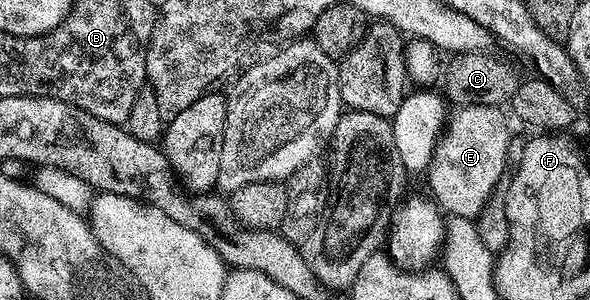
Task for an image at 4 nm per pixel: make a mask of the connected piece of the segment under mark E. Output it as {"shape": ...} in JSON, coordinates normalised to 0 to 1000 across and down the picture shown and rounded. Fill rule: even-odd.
{"shape":[[[785,350],[776,373],[768,400],[764,390],[727,543],[727,643],[751,710],[803,733],[827,680],[836,633],[846,623],[853,573],[859,570],[869,443],[863,383],[846,350]]]}

